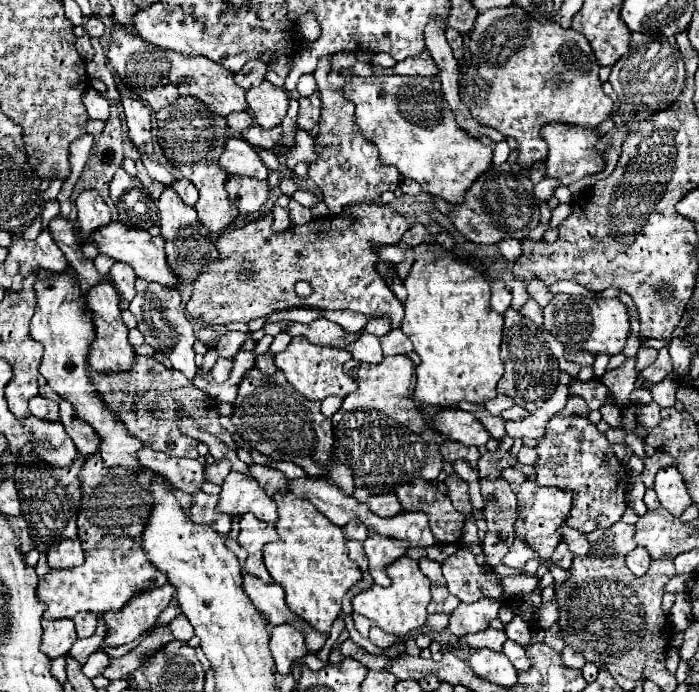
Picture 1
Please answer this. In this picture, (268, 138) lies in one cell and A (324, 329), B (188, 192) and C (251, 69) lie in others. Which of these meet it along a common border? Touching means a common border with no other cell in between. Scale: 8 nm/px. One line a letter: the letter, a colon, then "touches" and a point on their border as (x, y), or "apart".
A: apart
B: apart
C: apart

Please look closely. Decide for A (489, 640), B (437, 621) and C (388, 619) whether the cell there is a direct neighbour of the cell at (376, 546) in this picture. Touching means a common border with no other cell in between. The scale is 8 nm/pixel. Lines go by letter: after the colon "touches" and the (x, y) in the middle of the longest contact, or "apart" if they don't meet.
A: apart
B: apart
C: touches (388, 574)

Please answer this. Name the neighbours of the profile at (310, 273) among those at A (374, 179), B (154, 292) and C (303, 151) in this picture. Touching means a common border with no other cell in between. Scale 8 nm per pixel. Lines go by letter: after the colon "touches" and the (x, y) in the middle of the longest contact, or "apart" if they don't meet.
A: touches (352, 204)
B: touches (187, 314)
C: apart

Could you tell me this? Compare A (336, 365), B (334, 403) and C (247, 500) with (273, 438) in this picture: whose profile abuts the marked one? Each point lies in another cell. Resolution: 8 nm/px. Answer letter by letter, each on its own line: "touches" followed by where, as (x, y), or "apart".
A: touches (296, 389)
B: touches (322, 412)
C: apart

